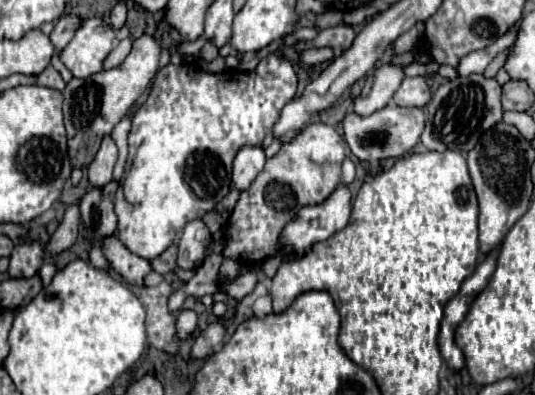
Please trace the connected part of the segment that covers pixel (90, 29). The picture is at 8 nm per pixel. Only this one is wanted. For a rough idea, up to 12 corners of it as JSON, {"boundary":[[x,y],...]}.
{"boundary":[[84,19],[60,61],[90,77],[114,47],[104,19]]}

